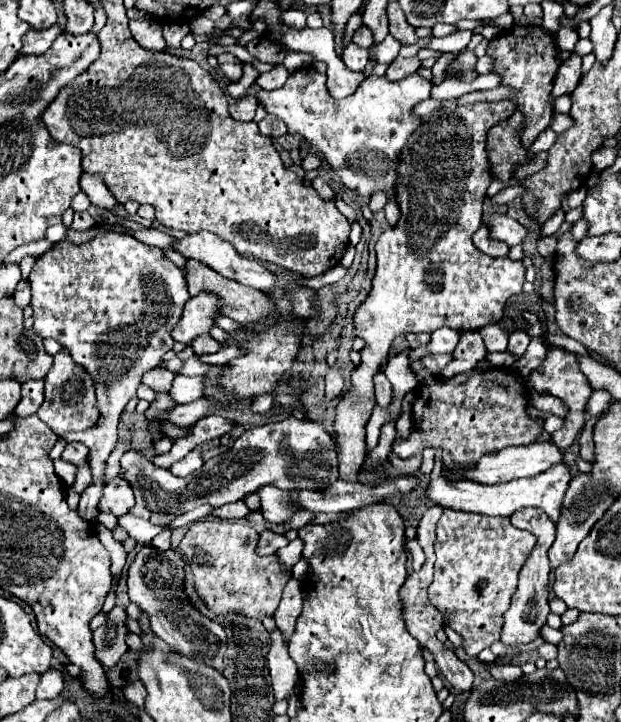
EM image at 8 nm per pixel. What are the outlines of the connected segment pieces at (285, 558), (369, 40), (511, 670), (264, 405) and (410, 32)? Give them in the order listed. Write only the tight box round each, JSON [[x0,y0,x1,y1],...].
[[278,539,304,569],[352,25,374,49],[490,663,522,683],[252,395,272,413],[388,3,418,45]]

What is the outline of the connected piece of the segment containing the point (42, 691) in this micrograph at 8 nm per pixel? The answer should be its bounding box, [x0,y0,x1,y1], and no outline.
[36,669,64,699]

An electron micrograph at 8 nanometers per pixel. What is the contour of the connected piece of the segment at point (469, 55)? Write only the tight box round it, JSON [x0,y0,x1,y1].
[448,49,478,81]

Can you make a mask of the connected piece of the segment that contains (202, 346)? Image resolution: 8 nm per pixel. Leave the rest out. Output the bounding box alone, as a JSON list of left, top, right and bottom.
[192,335,222,357]

